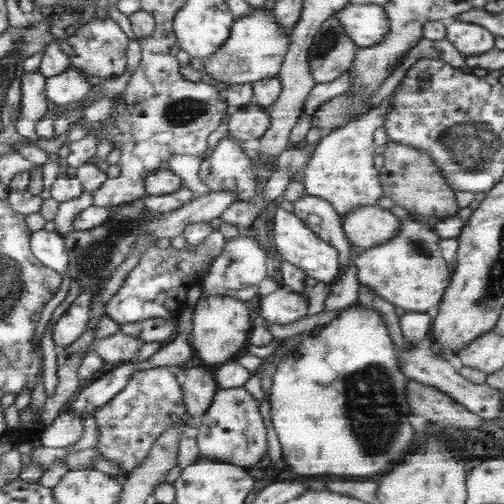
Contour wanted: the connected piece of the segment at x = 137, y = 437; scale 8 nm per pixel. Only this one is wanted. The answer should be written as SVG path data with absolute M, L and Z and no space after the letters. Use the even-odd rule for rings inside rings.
M160 366L159 368L144 368L133 375L133 378L127 383L127 386L103 408L97 410L94 419L100 431L98 443L94 446L103 457L113 462L118 462L120 468L126 474L117 474L121 482L127 478L128 473L135 470L147 458L149 451L154 447L155 441L170 429L179 420L188 416L187 408L184 404L184 390L177 376L173 374L169 367Z

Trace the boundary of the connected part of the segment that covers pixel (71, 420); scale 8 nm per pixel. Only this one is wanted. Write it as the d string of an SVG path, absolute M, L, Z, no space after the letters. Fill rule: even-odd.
M70 409L59 415L51 426L43 429L39 441L41 445L49 448L65 448L75 444L81 436L83 436L81 418L75 416Z

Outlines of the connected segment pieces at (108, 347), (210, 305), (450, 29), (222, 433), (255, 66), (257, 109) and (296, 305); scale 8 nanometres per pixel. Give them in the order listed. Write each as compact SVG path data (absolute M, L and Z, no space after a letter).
M117 331L113 335L99 340L95 352L109 364L127 363L135 360L143 348L143 340Z
M227 296L199 297L194 309L194 330L192 345L196 354L196 362L216 364L227 362L243 350L247 334L249 334L249 310L243 302Z
M450 20L445 22L444 29L445 39L461 53L462 57L480 55L493 48L494 36L482 26Z
M243 387L216 389L211 405L200 416L196 427L199 458L214 458L216 461L248 468L259 462L267 450L266 431L259 415L258 403Z
M263 6L252 7L245 16L234 19L230 36L226 38L221 48L201 60L202 72L225 87L231 84L252 83L276 77L288 42L288 35L282 33L272 12L268 13Z
M249 102L246 105L235 107L228 115L226 130L230 138L241 142L259 139L269 125L268 110Z
M279 287L271 294L261 298L255 304L254 313L262 320L287 325L305 316L308 308L306 293L293 293L284 287Z

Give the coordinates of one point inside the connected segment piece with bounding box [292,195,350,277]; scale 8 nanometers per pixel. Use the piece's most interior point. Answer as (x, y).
(316, 214)

